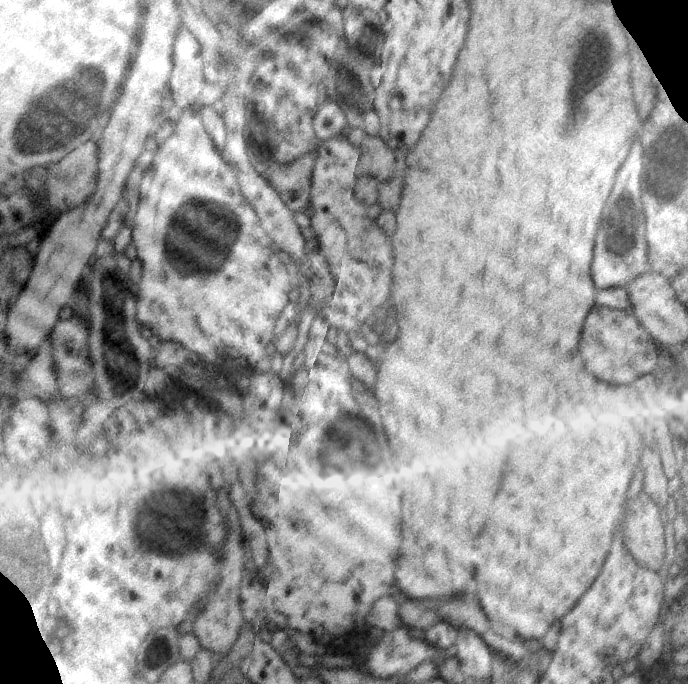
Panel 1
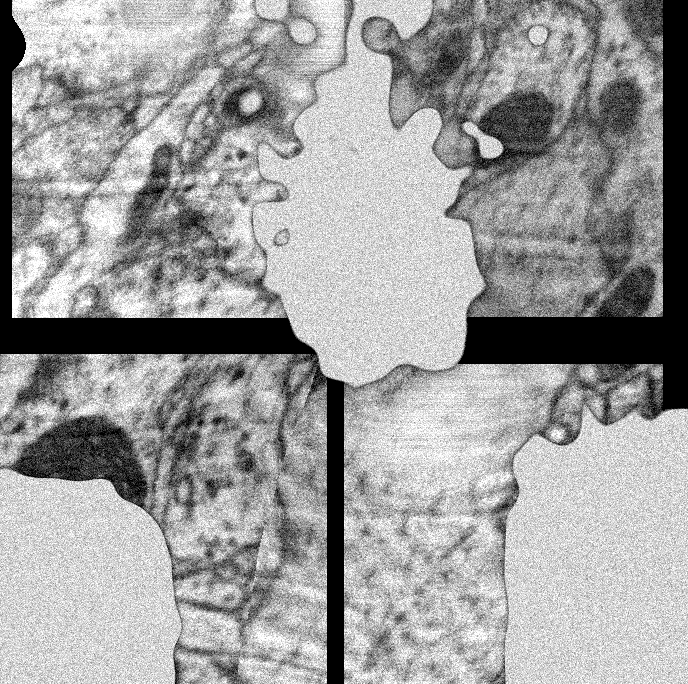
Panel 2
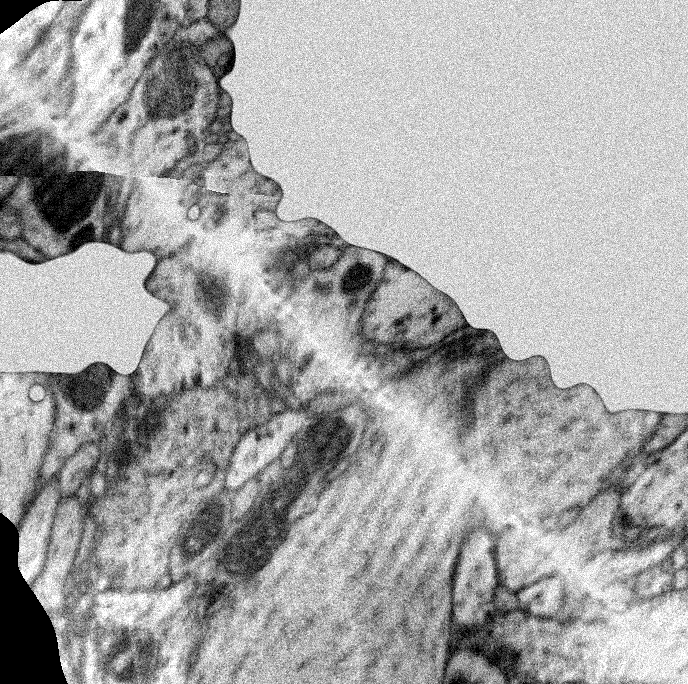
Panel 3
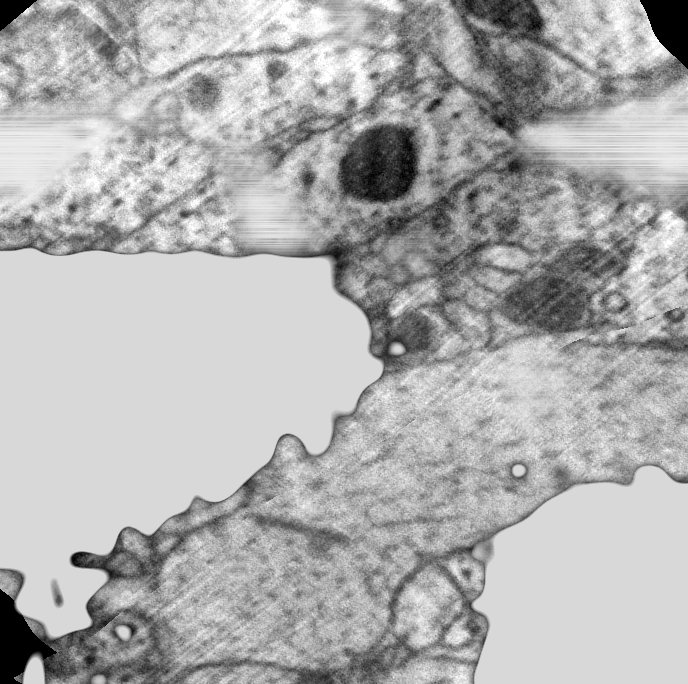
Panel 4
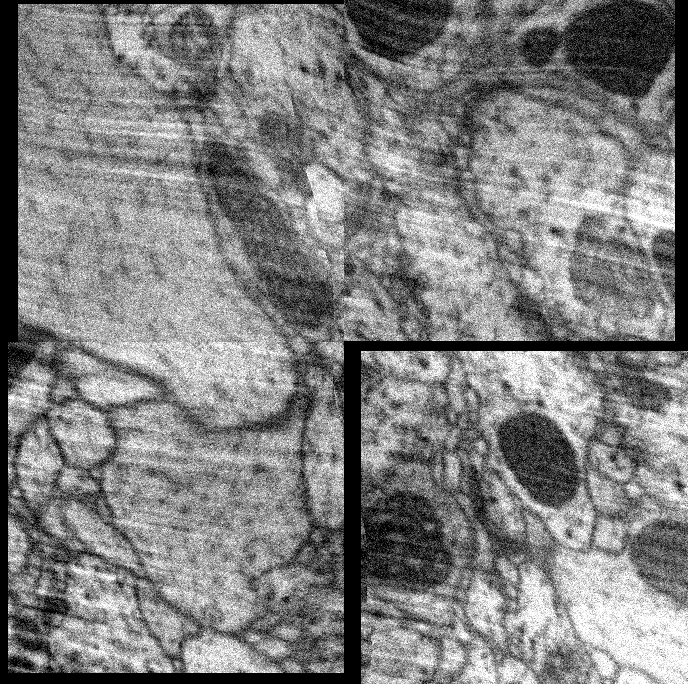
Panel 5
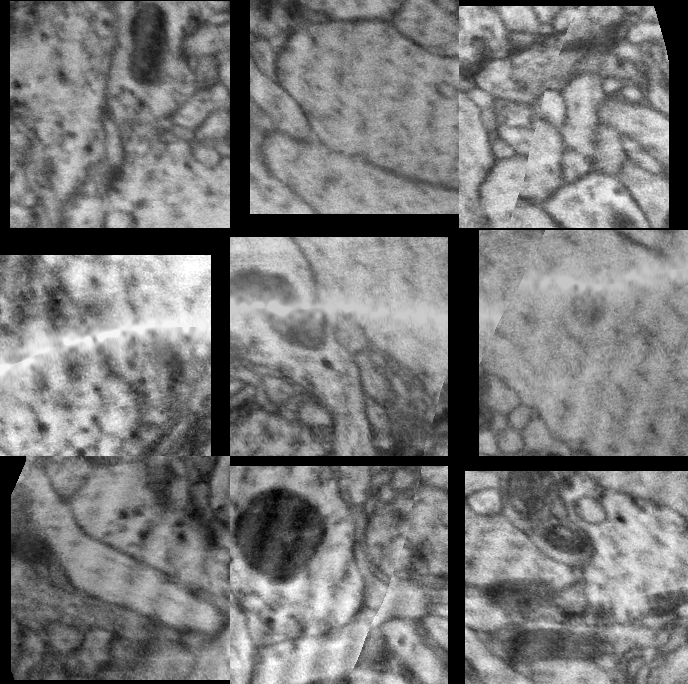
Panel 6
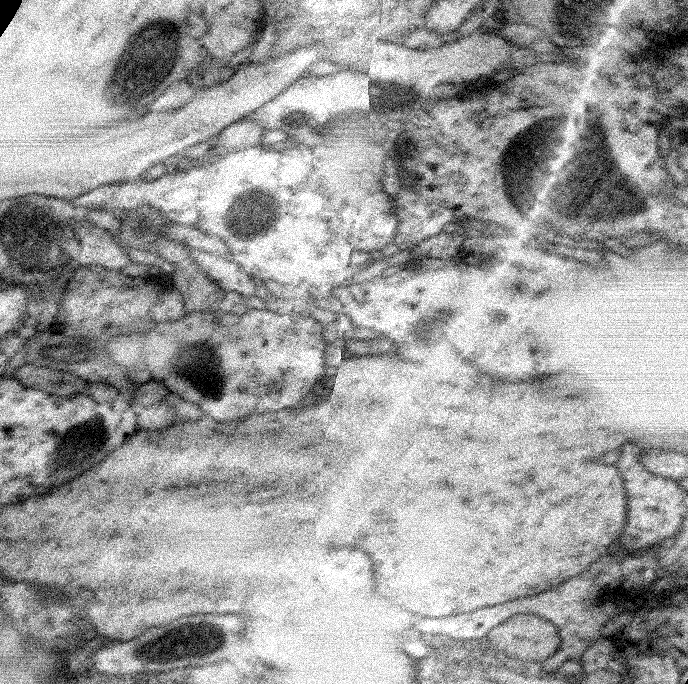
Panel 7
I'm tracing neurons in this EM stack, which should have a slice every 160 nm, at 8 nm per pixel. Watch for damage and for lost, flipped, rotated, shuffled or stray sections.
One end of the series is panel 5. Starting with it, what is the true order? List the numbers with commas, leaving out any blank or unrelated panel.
5, 3, 4, 6, 1, 7, 2

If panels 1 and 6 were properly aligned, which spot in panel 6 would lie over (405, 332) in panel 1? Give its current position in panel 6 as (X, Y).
(414, 360)

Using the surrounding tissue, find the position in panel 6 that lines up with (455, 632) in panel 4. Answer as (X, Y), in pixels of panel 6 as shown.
(579, 149)

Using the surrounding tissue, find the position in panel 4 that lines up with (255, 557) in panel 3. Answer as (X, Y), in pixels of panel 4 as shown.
(566, 322)

